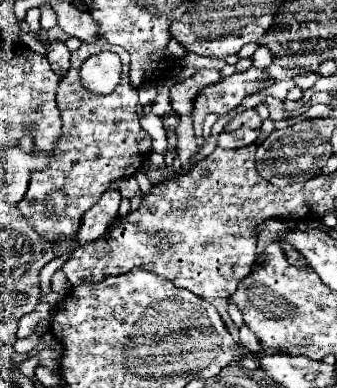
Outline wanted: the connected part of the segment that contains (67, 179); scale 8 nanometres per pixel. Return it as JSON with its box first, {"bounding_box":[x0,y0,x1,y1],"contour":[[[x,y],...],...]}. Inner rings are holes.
{"bounding_box":[19,71,151,243],"contour":[[[77,71],[63,73],[57,91],[63,133],[59,137],[59,145],[55,147],[55,161],[49,165],[49,169],[33,173],[29,189],[19,203],[19,209],[27,223],[31,223],[31,227],[45,241],[55,243],[75,237],[81,215],[99,201],[99,197],[109,189],[109,185],[143,169],[145,159],[151,151],[151,135],[145,133],[139,125],[137,103],[137,91],[131,89],[127,77],[123,77],[119,87],[107,97],[91,97],[83,89]],[[53,189],[63,189],[69,197],[69,205],[61,217],[47,217],[41,209],[45,195]]]}

